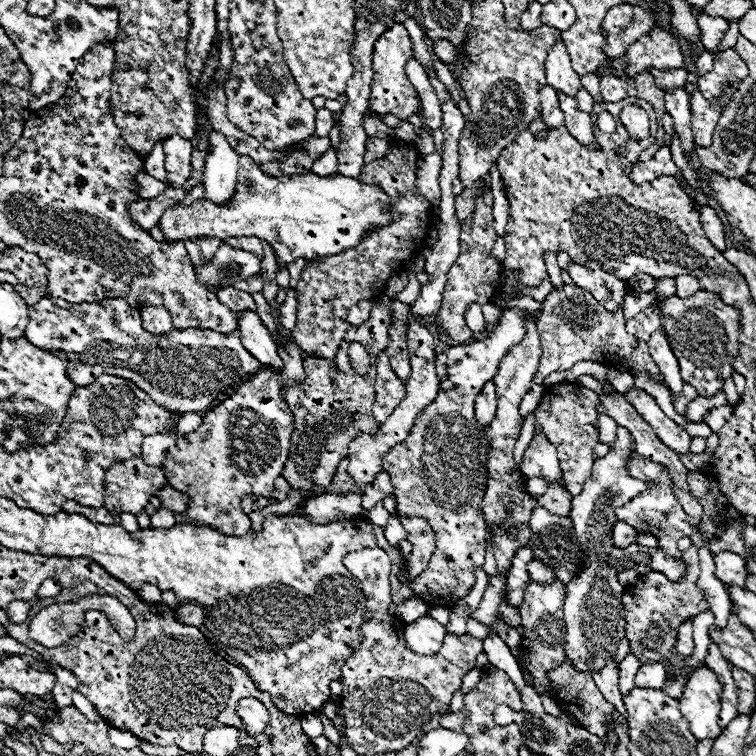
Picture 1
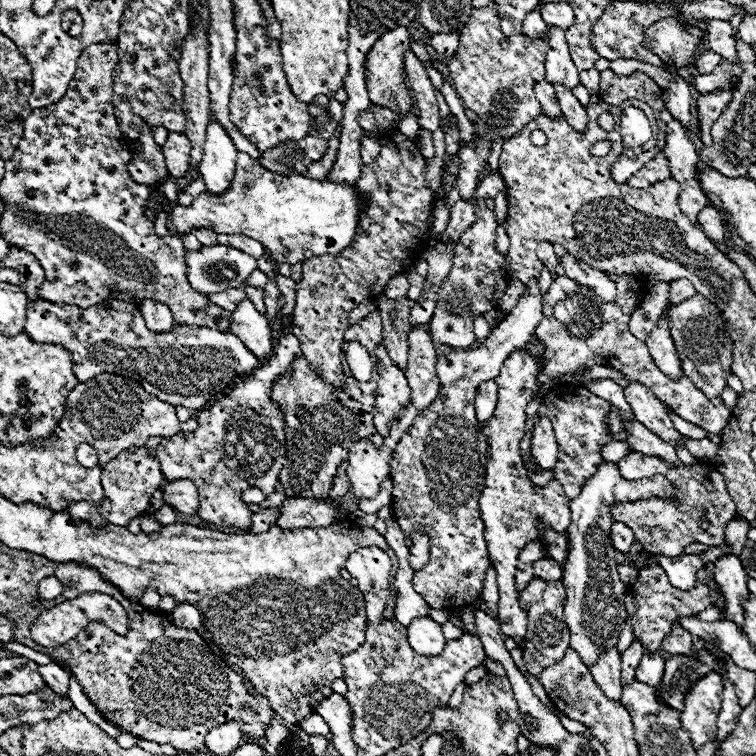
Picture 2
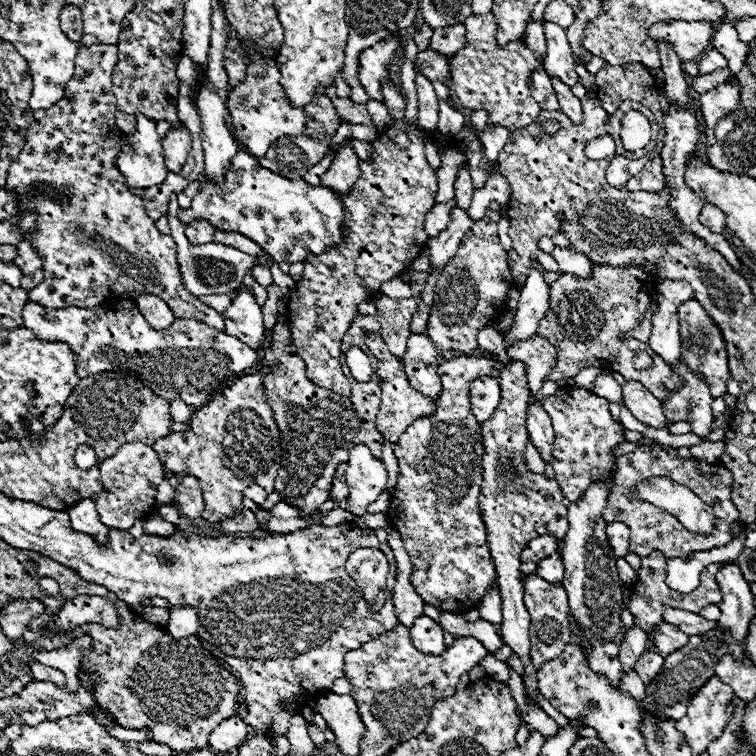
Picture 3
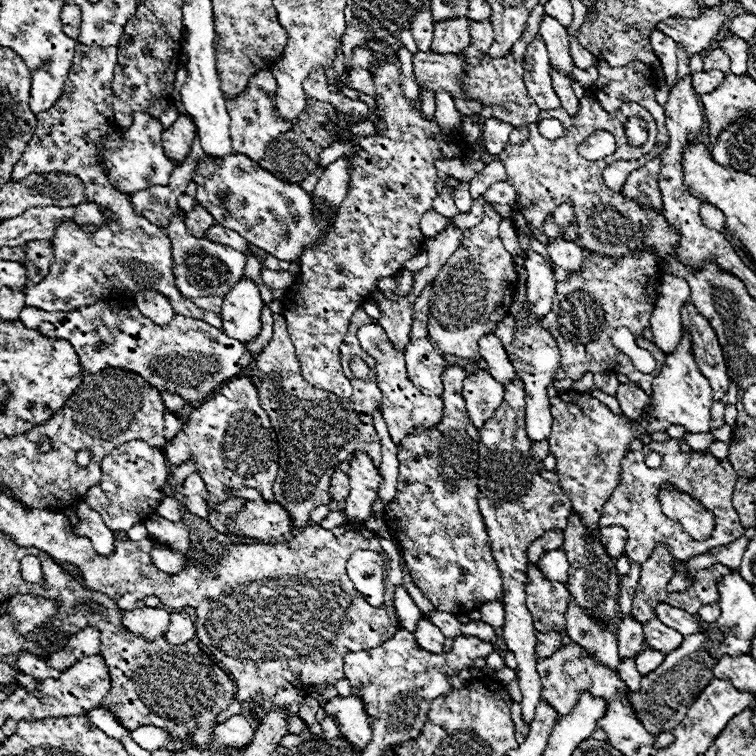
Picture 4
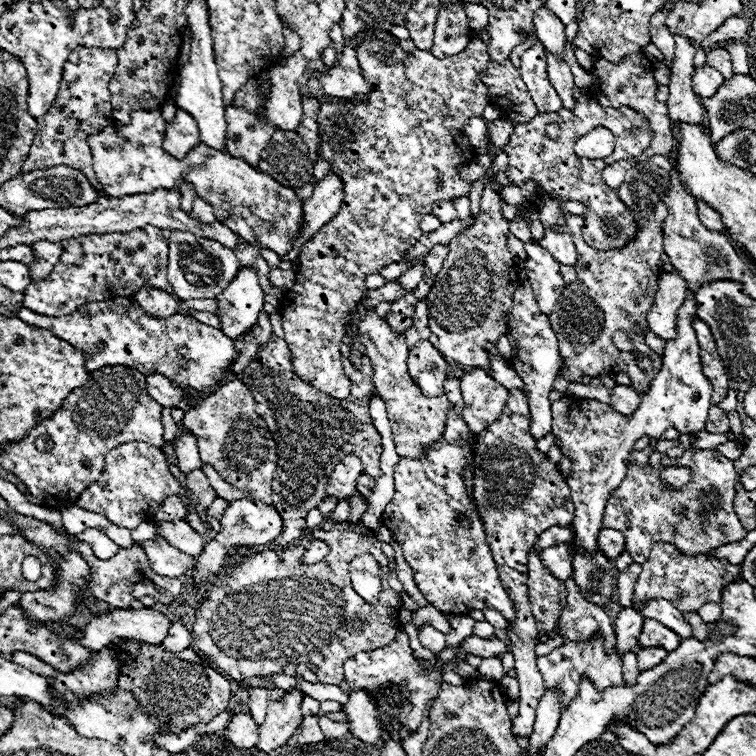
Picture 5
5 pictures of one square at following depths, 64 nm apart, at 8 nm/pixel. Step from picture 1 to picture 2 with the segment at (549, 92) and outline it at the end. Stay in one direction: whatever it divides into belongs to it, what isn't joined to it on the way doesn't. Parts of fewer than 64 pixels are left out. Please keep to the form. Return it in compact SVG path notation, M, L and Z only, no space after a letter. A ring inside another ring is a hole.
M544 78L544 82L536 82L534 94L536 94L536 100L540 102L544 114L562 116L560 106L558 106L558 100L556 100L556 94L554 94L554 88L552 88L552 84L546 78Z

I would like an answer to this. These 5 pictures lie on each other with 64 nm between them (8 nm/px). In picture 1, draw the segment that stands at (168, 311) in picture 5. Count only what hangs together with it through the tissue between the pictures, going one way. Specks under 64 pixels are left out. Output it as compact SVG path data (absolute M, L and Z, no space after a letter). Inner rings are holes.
M144 306L140 308L140 314L142 314L144 330L152 334L168 334L174 330L172 318L168 310L164 310L164 306Z

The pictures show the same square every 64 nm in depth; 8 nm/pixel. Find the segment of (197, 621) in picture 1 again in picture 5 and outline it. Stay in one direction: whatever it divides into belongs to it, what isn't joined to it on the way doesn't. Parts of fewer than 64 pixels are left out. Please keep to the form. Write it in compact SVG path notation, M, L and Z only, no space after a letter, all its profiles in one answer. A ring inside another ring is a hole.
M176 618L168 630L168 636L162 640L162 646L168 652L182 652L190 646L190 642L192 642L190 632L184 628L184 622L180 622L180 618Z

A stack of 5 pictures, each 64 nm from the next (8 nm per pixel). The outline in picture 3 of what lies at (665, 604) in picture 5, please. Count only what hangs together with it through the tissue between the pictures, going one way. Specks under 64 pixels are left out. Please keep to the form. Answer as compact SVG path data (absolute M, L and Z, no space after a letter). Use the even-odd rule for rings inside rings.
M668 606L668 610L664 610L664 620L668 624L674 624L676 628L684 630L684 634L688 634L688 636L704 634L704 632L716 628L716 622L704 620L700 614L686 612L686 610L676 610L676 608L670 608L670 606Z

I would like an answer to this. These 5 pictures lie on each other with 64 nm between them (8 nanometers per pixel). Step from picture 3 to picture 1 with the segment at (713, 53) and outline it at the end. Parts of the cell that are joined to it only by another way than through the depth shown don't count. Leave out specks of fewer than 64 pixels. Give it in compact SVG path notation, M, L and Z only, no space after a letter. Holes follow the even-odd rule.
M702 52L698 58L696 58L696 74L700 76L700 74L706 74L706 72L710 72L712 70L712 66L714 66L714 60L716 60L716 54L712 54L712 52Z

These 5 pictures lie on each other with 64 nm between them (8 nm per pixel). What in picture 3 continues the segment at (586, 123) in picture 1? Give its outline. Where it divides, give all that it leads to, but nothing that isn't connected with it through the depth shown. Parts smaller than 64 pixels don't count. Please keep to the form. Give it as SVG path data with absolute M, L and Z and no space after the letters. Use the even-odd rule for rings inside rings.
M552 78L552 86L556 90L558 102L560 102L560 110L572 120L572 122L580 122L582 120L582 104L580 100L572 94L570 86L564 86L564 82L560 82L560 78Z

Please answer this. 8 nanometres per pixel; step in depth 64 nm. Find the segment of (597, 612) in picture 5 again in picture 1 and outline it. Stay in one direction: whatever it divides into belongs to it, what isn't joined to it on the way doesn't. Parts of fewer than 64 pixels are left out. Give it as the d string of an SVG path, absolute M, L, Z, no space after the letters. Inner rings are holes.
M608 658L608 664L598 670L596 674L592 674L598 690L602 692L602 696L606 698L606 702L614 704L616 706L616 712L620 716L626 716L626 708L624 708L624 702L622 702L622 694L620 694L620 688L618 688L618 662L616 658Z

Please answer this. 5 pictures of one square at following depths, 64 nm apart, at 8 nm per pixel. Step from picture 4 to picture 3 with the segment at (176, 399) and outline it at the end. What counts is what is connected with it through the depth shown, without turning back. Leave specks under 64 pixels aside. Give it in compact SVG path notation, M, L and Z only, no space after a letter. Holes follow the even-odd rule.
M170 400L170 408L172 408L172 418L174 418L176 422L188 422L190 416L192 416L190 406L186 406L186 404L180 402L180 400Z

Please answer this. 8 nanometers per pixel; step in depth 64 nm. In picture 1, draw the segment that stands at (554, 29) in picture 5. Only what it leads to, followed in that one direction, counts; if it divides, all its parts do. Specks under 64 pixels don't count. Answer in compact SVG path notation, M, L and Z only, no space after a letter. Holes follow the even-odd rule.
M556 42L552 50L548 52L548 62L546 62L546 78L548 86L554 90L560 90L568 96L576 96L580 88L580 76L572 70L572 62L568 58L564 42Z

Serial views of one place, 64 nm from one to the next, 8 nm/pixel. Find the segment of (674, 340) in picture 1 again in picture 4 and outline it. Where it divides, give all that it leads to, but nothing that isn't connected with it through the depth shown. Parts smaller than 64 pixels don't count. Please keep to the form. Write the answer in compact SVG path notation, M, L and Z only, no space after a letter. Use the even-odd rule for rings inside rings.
M684 304L680 310L682 324L690 330L692 342L694 342L694 356L700 372L708 378L712 390L714 390L714 400L722 400L722 396L728 392L730 380L728 380L728 368L722 356L722 348L718 344L716 332L712 330L710 322L696 312L692 304Z

